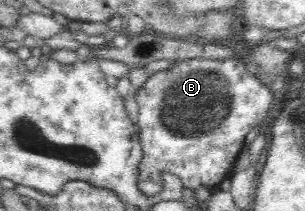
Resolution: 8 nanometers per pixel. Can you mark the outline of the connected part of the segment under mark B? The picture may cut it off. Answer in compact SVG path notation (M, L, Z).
M227 58L226 60L211 61L208 59L188 59L180 60L178 64L166 71L159 71L151 74L138 92L135 94L136 101L139 105L138 123L136 124L141 148L143 148L143 163L139 165L139 190L143 194L155 194L160 191L161 182L158 178L162 172L169 172L181 179L183 186L194 190L201 186L206 186L208 189L216 185L223 185L229 175L232 173L233 166L245 146L245 138L253 127L260 125L263 118L266 117L269 107L273 101L273 90L265 85L260 78L255 74L249 62L241 61L240 59Z

